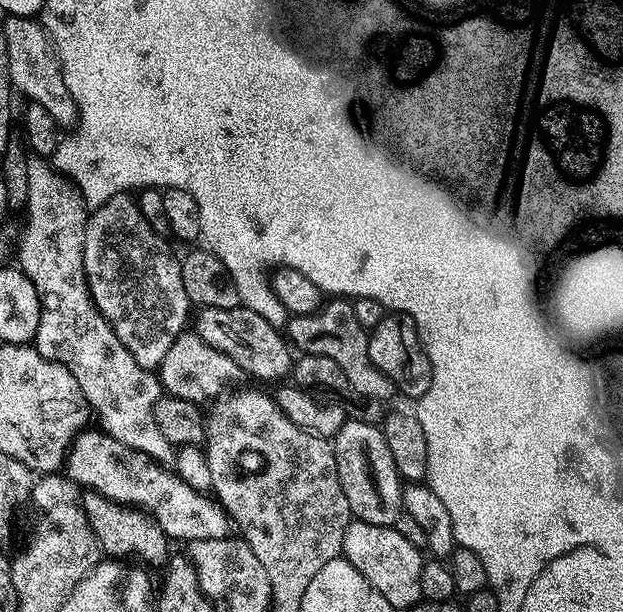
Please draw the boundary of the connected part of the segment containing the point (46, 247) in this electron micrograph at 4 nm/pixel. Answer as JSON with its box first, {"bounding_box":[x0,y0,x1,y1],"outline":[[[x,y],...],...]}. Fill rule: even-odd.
{"bounding_box":[18,157,177,463],"outline":[[[29,157],[26,176],[30,176],[30,196],[22,214],[24,231],[20,238],[18,234],[18,266],[32,281],[40,297],[40,319],[34,339],[36,351],[51,362],[61,362],[72,373],[74,380],[78,380],[78,388],[88,401],[91,413],[100,417],[99,425],[103,433],[138,452],[146,452],[146,456],[155,462],[175,463],[177,447],[166,440],[166,436],[162,436],[156,423],[156,400],[162,394],[159,377],[149,367],[139,366],[134,356],[130,356],[122,340],[118,340],[112,331],[111,324],[94,304],[92,293],[88,290],[88,277],[84,275],[84,226],[88,223],[89,211],[80,190],[72,179],[53,168],[47,158]]]}

